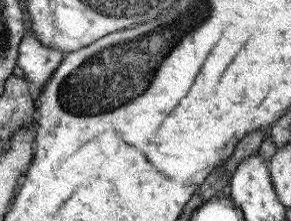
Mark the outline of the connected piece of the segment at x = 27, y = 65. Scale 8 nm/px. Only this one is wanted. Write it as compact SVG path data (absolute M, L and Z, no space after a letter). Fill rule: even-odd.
M26 21L25 36L22 37L21 51L18 52L18 66L23 69L24 76L31 84L32 93L38 109L37 97L42 93L48 81L60 63L65 58L65 53L61 50L46 46L30 28L29 21Z

